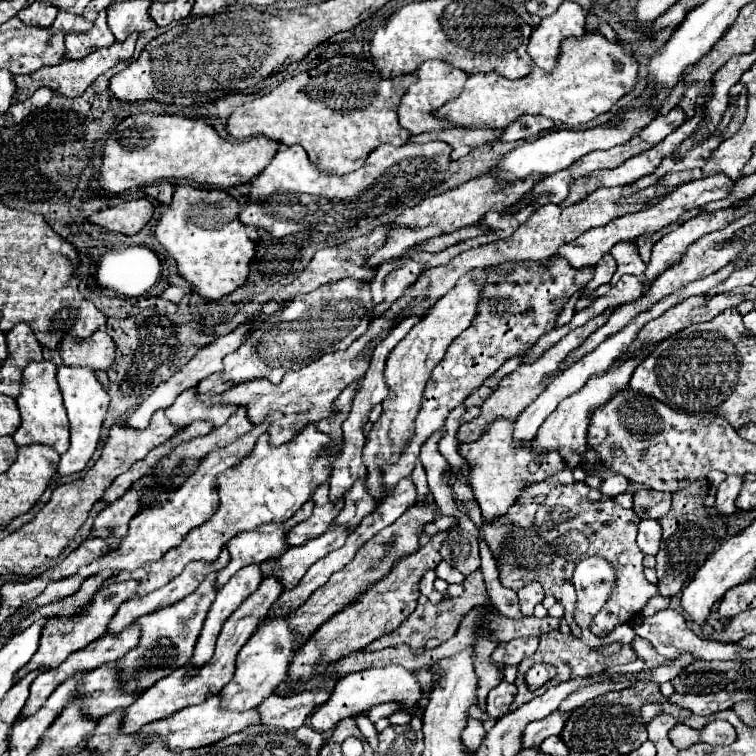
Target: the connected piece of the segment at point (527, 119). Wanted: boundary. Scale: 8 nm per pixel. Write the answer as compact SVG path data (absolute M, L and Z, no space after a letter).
M522 116L520 120L516 120L514 124L510 124L504 134L502 140L504 142L516 142L516 140L532 140L534 136L538 136L544 130L550 130L554 126L552 120L544 118L544 116Z

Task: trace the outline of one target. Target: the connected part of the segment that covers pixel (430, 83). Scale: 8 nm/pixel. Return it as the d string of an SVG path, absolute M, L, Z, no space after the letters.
M428 60L424 62L418 70L416 70L416 82L408 88L408 92L402 96L400 106L398 106L398 118L400 124L410 130L412 134L424 134L424 132L434 132L434 130L446 130L446 128L454 128L452 122L436 118L434 112L444 106L448 100L460 96L464 82L468 80L468 74L456 66L450 66L442 60Z

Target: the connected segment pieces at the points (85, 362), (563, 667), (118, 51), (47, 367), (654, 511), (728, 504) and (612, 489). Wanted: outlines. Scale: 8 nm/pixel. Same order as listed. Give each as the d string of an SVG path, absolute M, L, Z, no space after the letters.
M104 328L86 340L66 336L60 344L60 356L66 366L88 366L92 370L106 370L114 362L114 352L116 344Z
M552 630L552 632L548 632L548 634L542 634L542 636L540 636L540 646L538 646L538 650L534 652L534 656L530 656L530 658L526 658L526 660L520 662L520 666L518 666L518 676L516 676L516 682L514 682L514 684L516 684L518 692L528 692L526 682L524 682L524 674L526 674L526 670L528 670L530 666L540 664L540 662L546 662L546 664L554 664L554 666L556 666L558 676L552 680L552 686L554 686L556 682L562 684L562 682L568 682L568 680L572 680L572 678L586 676L586 674L590 674L590 672L606 672L606 670L610 670L610 668L614 668L614 666L628 664L628 662L636 660L636 654L634 654L632 646L622 646L622 650L616 652L616 654L600 654L600 652L596 652L598 646L606 646L606 644L612 644L612 636L600 640L600 638L596 638L594 634L588 636L588 638L584 638L584 634L582 634L580 638L576 638L576 636L572 636L572 634L562 634L560 630Z
M130 34L124 42L116 42L110 48L104 48L104 50L94 50L92 54L88 54L86 58L82 58L80 62L66 62L66 60L62 60L60 64L56 64L56 66L44 66L44 68L40 68L34 74L14 76L14 84L16 84L14 100L22 102L22 100L30 98L38 88L50 88L52 92L58 92L58 94L68 96L68 98L80 96L100 74L104 74L106 70L110 70L118 62L128 60L134 54L134 42L136 42L136 38L138 38L138 34Z
M50 360L30 362L22 372L22 390L16 398L22 424L14 434L14 442L18 446L30 444L46 444L52 446L58 454L64 454L70 446L70 430L68 430L68 416L62 406L58 382L56 382L56 366Z
M638 490L634 494L634 512L640 518L652 518L658 520L668 514L672 504L670 494L660 494L656 490Z
M728 476L718 486L714 508L718 508L718 512L720 512L722 518L728 518L728 516L732 516L736 512L734 500L736 500L736 494L740 492L740 486L742 486L742 478L740 476Z
M614 474L614 476L610 476L610 478L606 478L606 480L602 482L600 492L604 492L604 496L608 496L608 498L616 498L618 494L626 492L628 484L630 484L628 478L624 478L622 474Z

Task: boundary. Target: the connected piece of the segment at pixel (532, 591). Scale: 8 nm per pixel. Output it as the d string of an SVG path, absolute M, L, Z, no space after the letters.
M528 582L524 588L518 590L520 608L524 616L530 616L534 612L534 606L544 600L544 588L538 582Z

